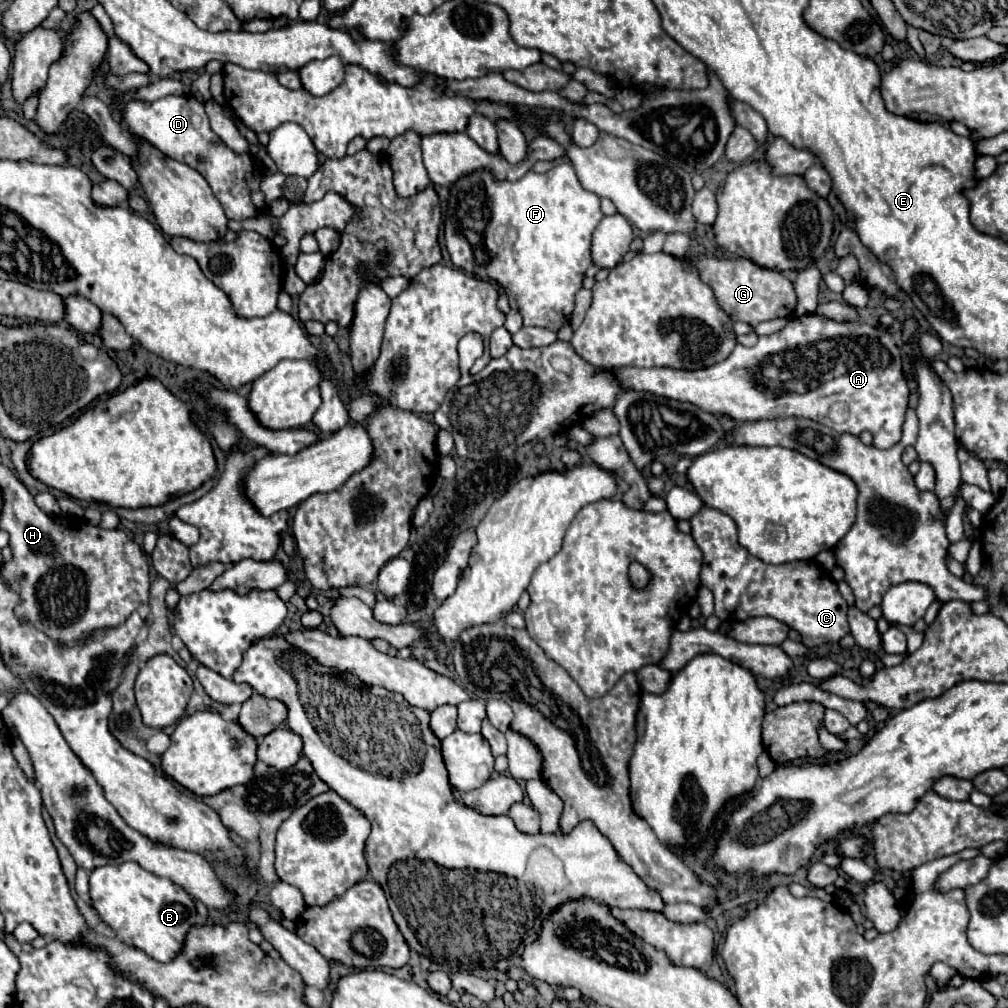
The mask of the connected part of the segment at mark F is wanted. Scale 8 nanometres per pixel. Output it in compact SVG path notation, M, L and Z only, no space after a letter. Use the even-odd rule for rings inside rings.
M559 164L559 166L551 168L551 170L547 170L545 174L537 174L537 172L529 170L529 172L527 172L521 180L517 180L517 182L497 182L497 184L495 184L495 178L493 178L489 172L483 170L483 172L475 172L473 176L461 178L459 182L455 182L455 186L451 186L451 198L449 198L447 218L445 218L445 244L447 244L447 250L449 250L451 260L453 260L455 266L463 268L465 272L469 272L469 274L473 274L473 276L477 276L477 278L493 278L493 280L497 280L497 282L505 288L505 292L507 292L507 296L509 296L509 302L511 302L511 308L517 310L517 312L521 312L525 326L541 326L541 328L547 328L547 330L557 332L559 328L563 328L563 326L569 324L571 312L573 312L573 308L575 308L575 294L583 288L585 270L587 270L589 264L593 262L593 260L591 260L591 236L593 236L593 230L595 230L601 218L603 218L603 216L601 216L599 196L595 196L593 192L587 192L587 190L579 184L579 178L575 176L575 170L571 168L571 164ZM481 180L483 180L483 192L485 192L485 196L487 196L487 208L491 208L489 220L487 220L487 228L479 226L479 222L477 222L477 208L475 208L475 204L477 204L477 196L475 196L475 194L477 194L477 182L481 184Z

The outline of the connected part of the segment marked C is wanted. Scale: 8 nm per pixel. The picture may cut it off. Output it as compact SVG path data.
M703 506L693 518L691 518L691 536L695 544L703 552L703 568L701 568L701 586L709 588L715 596L715 616L721 622L739 622L753 616L769 616L775 618L789 628L797 630L801 634L801 640L807 648L827 644L827 642L839 642L845 634L849 634L847 624L847 602L841 598L837 584L825 574L825 570L813 562L813 560L797 560L787 564L765 564L763 560L751 556L743 546L737 542L737 524L731 516Z

